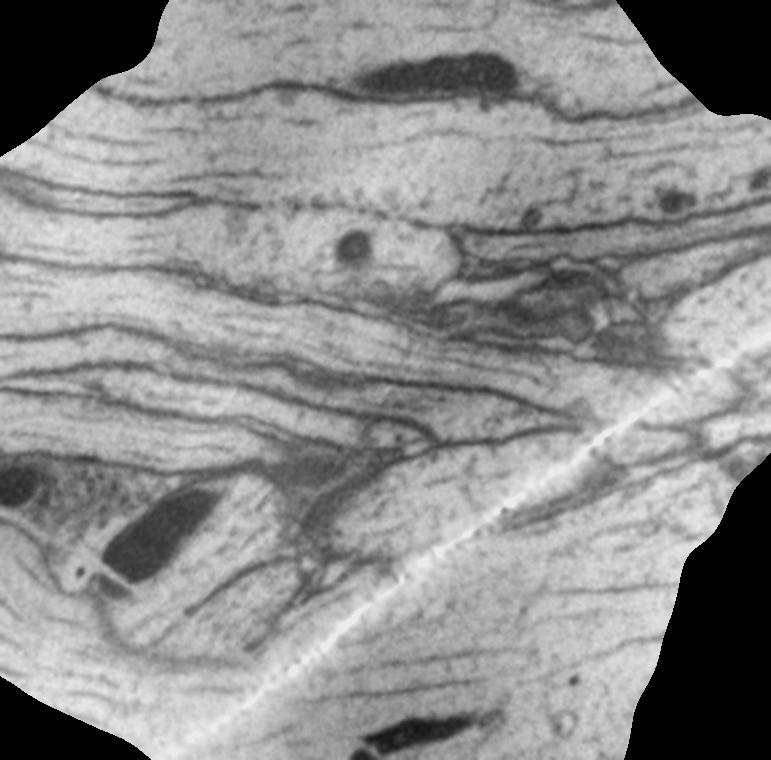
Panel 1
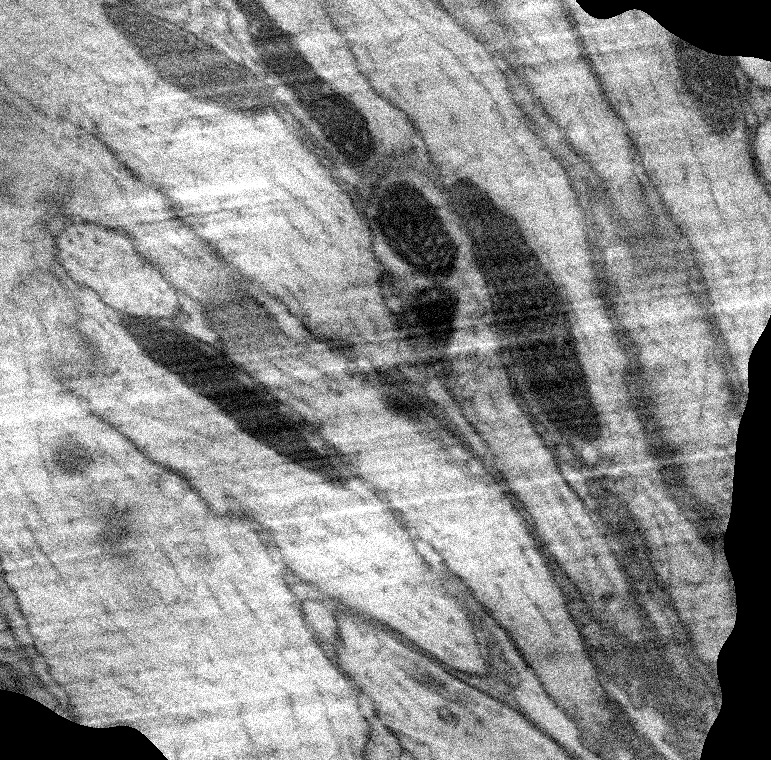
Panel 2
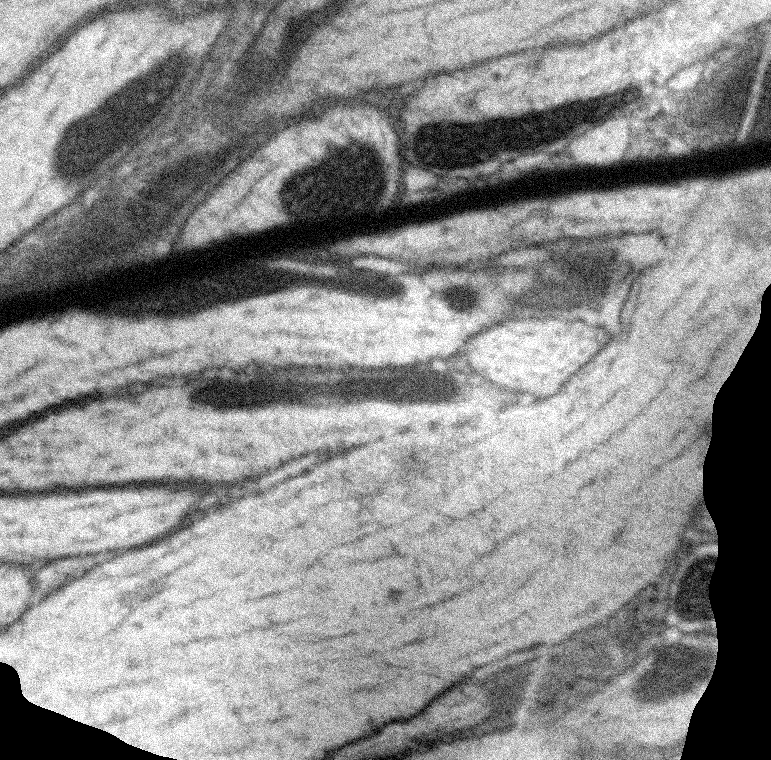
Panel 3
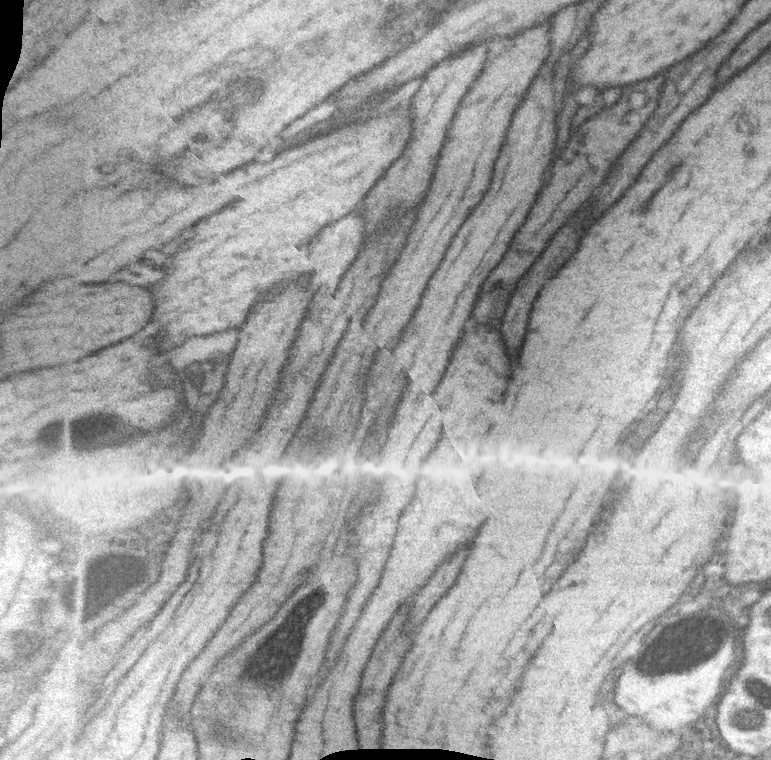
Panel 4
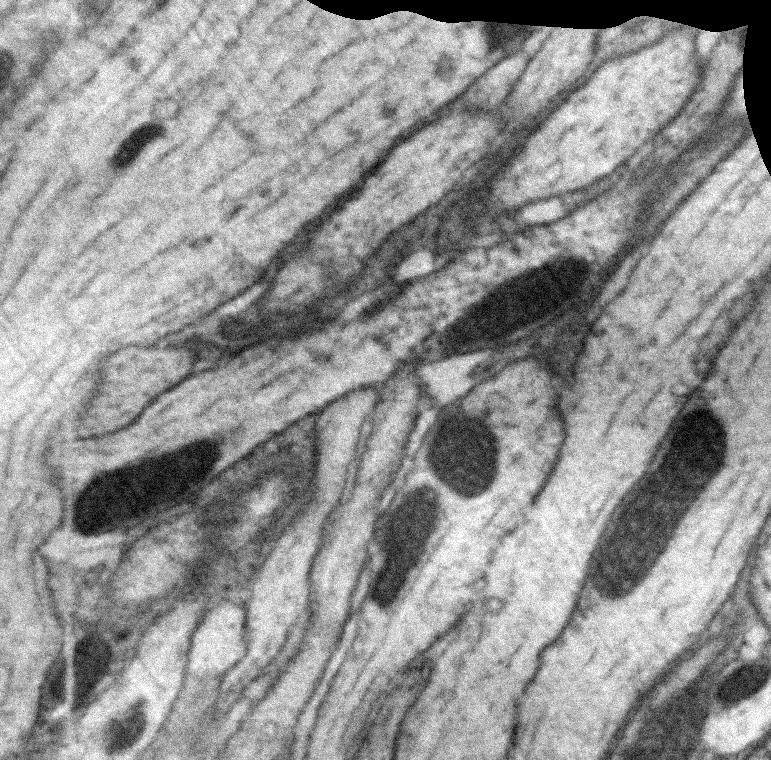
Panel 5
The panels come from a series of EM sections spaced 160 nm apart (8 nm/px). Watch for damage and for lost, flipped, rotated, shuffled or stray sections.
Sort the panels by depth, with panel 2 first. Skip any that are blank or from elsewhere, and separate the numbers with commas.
2, 3, 5, 1, 4

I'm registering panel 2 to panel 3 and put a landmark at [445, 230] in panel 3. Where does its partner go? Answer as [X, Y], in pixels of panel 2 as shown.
[245, 230]

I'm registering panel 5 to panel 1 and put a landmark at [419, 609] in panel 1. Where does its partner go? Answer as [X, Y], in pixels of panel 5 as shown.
[215, 228]

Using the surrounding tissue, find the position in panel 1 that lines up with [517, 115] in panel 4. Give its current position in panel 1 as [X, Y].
[625, 360]

